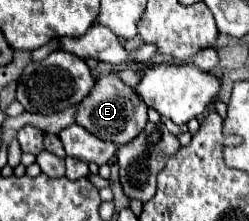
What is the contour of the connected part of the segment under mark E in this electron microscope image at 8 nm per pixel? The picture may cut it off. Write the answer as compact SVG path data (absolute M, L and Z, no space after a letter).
M102 73L96 77L96 85L90 89L88 97L84 97L82 103L78 103L76 111L76 123L90 131L92 135L112 141L116 145L130 143L146 125L146 105L136 97L136 89L126 85L116 73Z

